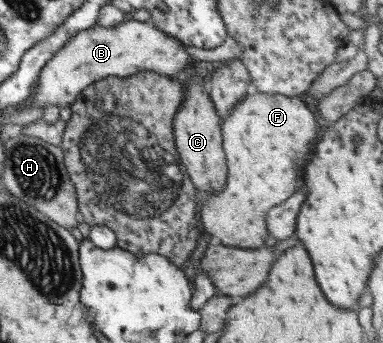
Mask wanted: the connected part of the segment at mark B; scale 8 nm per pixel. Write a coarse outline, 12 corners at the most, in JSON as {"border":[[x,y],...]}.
{"border":[[129,17],[77,32],[27,104],[69,106],[106,77],[189,74],[187,47]]}

